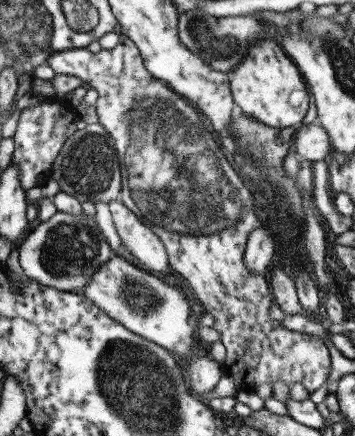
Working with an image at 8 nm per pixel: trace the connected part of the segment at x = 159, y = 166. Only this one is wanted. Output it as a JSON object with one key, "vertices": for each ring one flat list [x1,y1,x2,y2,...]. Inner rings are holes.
{"vertices":[[123,34,119,37,119,43,109,50,101,49,93,53,82,48,54,52,49,57,48,65,56,74,76,76,97,90,98,99,94,106,98,124,105,128,117,151,122,152,124,180,119,200,153,229,165,245,169,264,187,278,197,300,202,304,201,309,213,316,212,327,219,332,226,348,222,363,224,371,235,381,238,390,255,389,261,384,275,385,281,381,287,385,299,382,309,393,315,392,327,381,331,372,331,355,321,337,291,331,269,317,269,309,275,302,268,275,256,276,244,263,249,234,262,223,257,216,256,198,253,197,253,190,241,182,237,172,225,164,225,156,219,154,219,146,224,147,225,141,219,137,212,124,209,124,212,136,203,130,203,126,199,126,199,118,207,122,209,119,195,110,195,104,191,106,186,98,155,78,145,68,136,44],[213,172,217,172,221,180,215,180]]}

